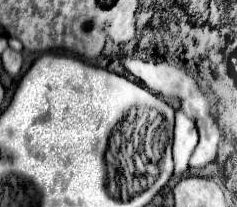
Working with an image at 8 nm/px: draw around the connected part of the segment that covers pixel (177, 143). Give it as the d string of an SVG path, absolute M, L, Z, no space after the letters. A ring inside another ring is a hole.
M176 111L176 127L174 127L174 139L172 139L172 151L174 151L174 175L182 177L188 171L190 155L198 143L198 131L194 127L194 121L184 115L184 111Z

